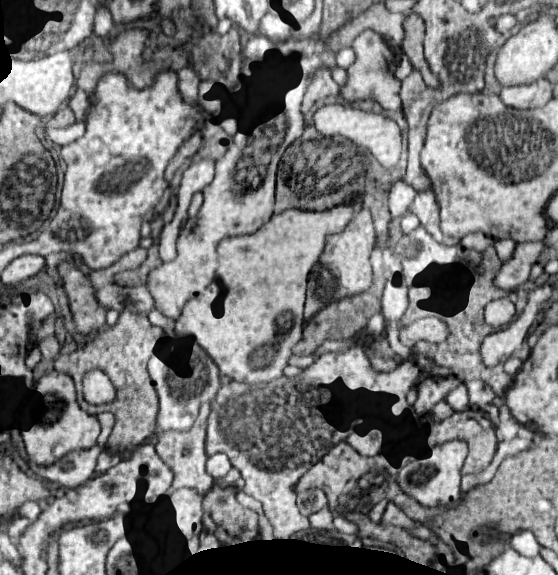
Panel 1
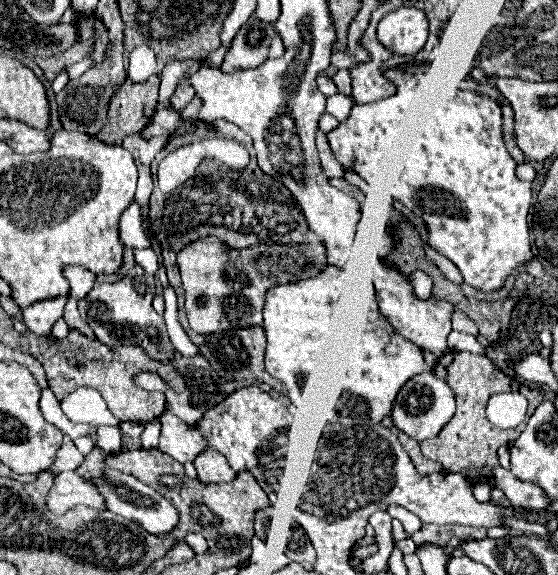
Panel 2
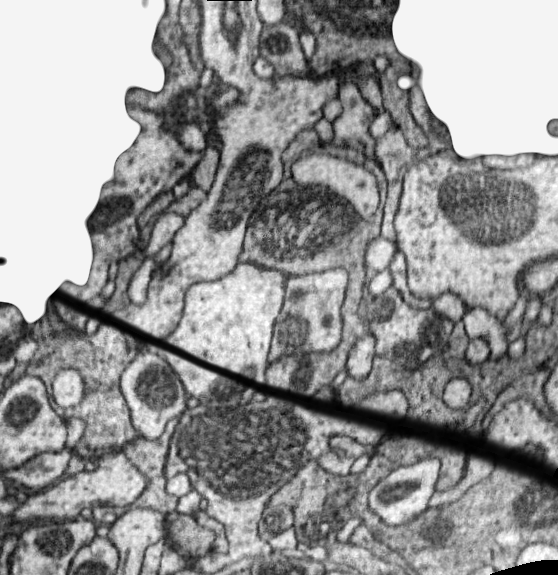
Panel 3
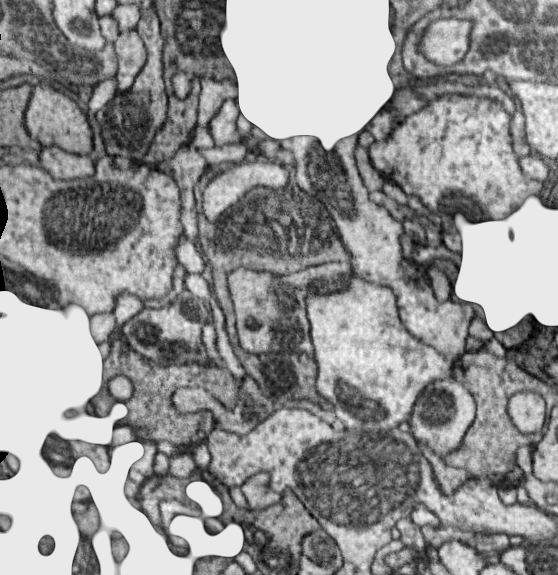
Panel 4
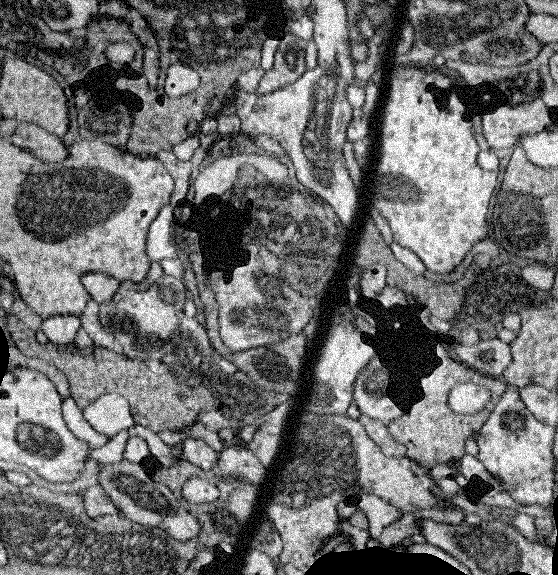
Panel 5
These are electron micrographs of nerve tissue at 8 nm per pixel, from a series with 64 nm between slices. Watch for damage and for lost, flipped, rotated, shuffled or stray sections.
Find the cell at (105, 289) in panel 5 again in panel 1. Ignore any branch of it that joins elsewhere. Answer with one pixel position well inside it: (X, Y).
(477, 242)

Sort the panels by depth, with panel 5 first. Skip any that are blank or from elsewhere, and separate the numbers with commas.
5, 2, 4, 3, 1

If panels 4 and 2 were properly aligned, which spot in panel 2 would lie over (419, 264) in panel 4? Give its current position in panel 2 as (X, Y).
(402, 258)

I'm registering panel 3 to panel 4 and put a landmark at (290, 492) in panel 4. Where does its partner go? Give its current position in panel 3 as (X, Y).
(309, 458)

